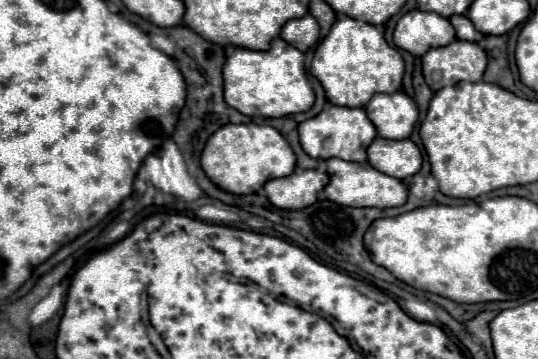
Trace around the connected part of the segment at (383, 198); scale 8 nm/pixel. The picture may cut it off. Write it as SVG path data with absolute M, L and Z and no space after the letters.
M329 158L327 160L327 174L329 174L329 184L324 188L325 197L335 204L341 206L377 206L377 208L393 208L401 206L407 200L407 188L401 180L395 180L375 168L371 164L363 162L347 162L341 158Z

